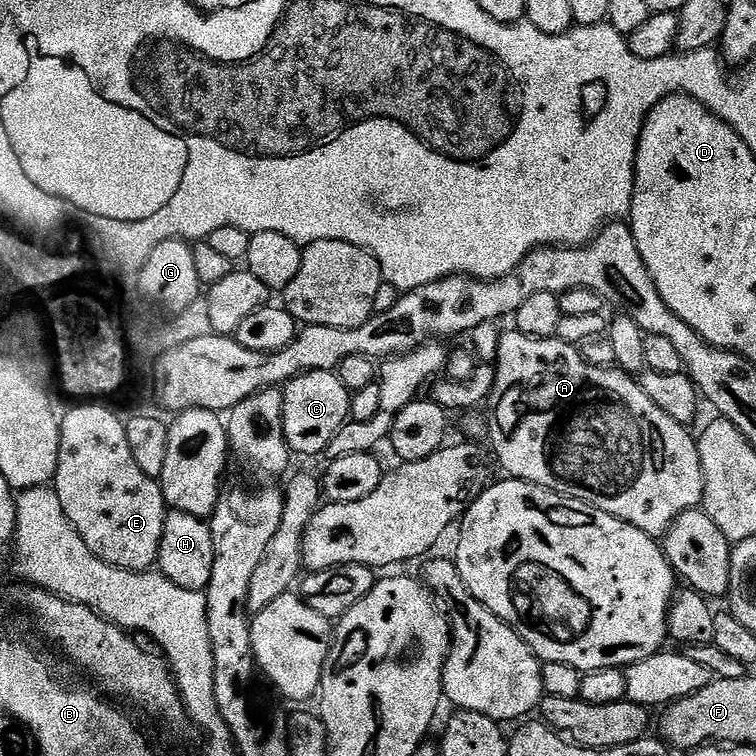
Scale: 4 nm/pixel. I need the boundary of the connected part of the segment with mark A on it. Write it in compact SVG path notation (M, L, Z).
M515 330L505 331L498 342L498 350L494 361L496 369L496 381L492 387L490 397L490 409L492 417L486 420L486 436L492 439L491 451L497 465L505 468L507 475L514 480L525 480L527 484L537 484L551 492L557 492L559 496L569 496L575 500L586 502L598 510L606 510L606 514L616 516L622 522L642 530L653 538L663 537L668 527L682 514L691 508L701 507L703 498L703 470L699 460L699 446L697 437L688 433L685 425L674 422L670 414L665 414L646 398L642 386L629 373L620 371L613 366L611 368L598 368L584 361L583 351L575 344L567 344L555 338L551 340L539 340L533 336L527 336Z

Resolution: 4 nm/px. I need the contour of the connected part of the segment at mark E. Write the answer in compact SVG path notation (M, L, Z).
M80 402L77 408L72 408L68 413L63 413L60 421L60 449L58 450L58 470L56 471L56 479L54 487L58 494L58 502L62 502L62 510L66 510L66 518L74 526L74 530L78 530L78 534L82 538L82 542L86 542L86 546L90 546L90 550L104 564L109 564L115 568L121 568L127 572L146 572L156 564L158 558L158 550L162 542L162 530L164 523L169 514L169 509L164 503L164 495L160 489L159 479L155 476L147 476L138 462L134 462L134 454L130 454L130 445L126 443L126 430L124 429L125 421L119 420L114 413L108 408L103 408L103 403L92 402L96 404L84 404L88 402Z

